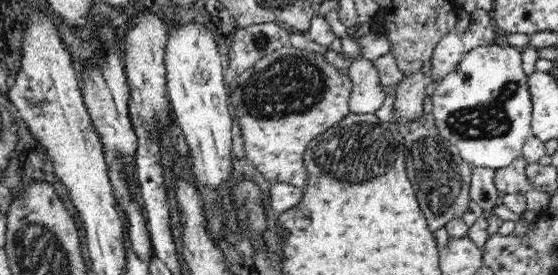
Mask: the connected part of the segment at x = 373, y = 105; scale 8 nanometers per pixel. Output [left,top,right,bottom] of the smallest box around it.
[345,58,387,114]

